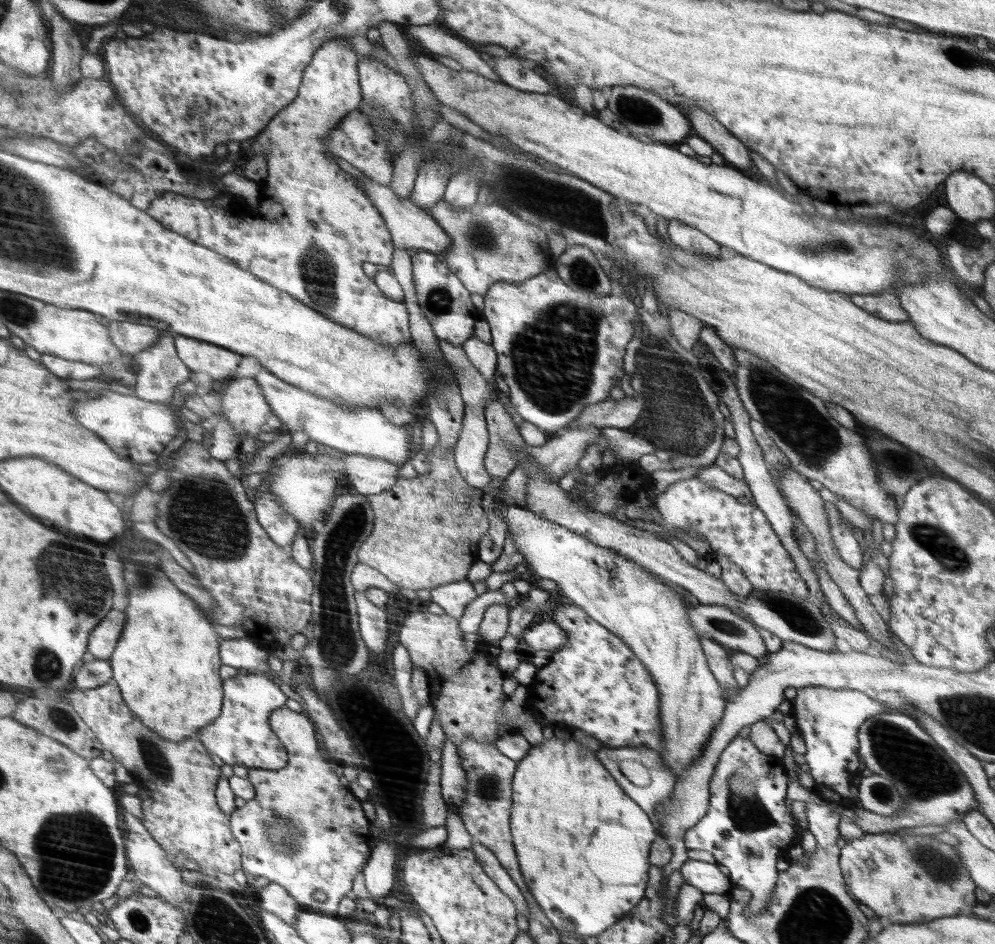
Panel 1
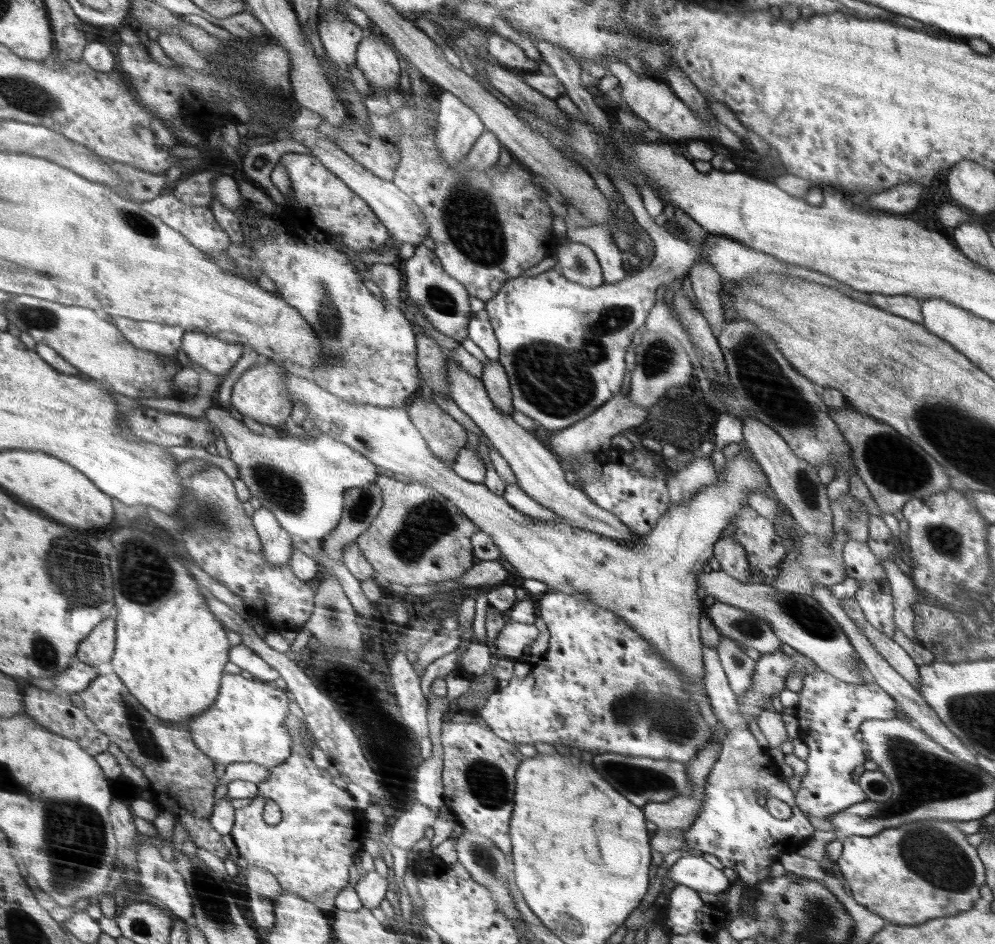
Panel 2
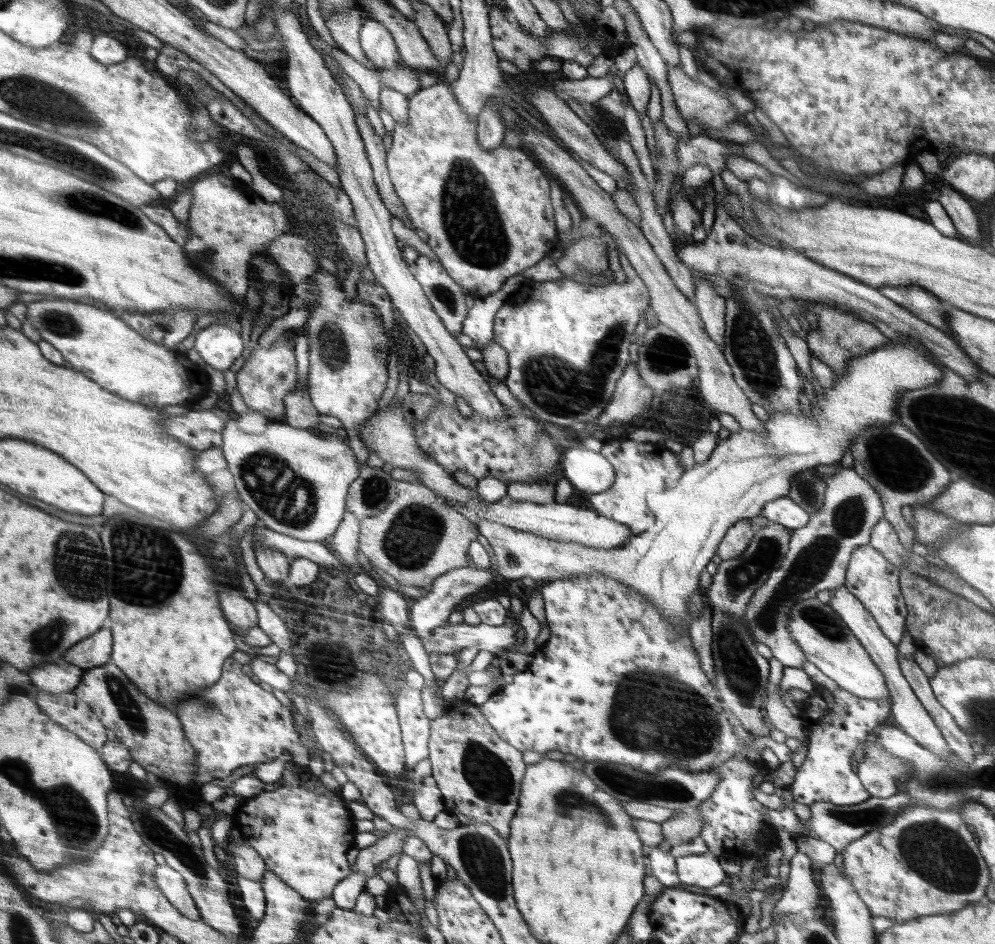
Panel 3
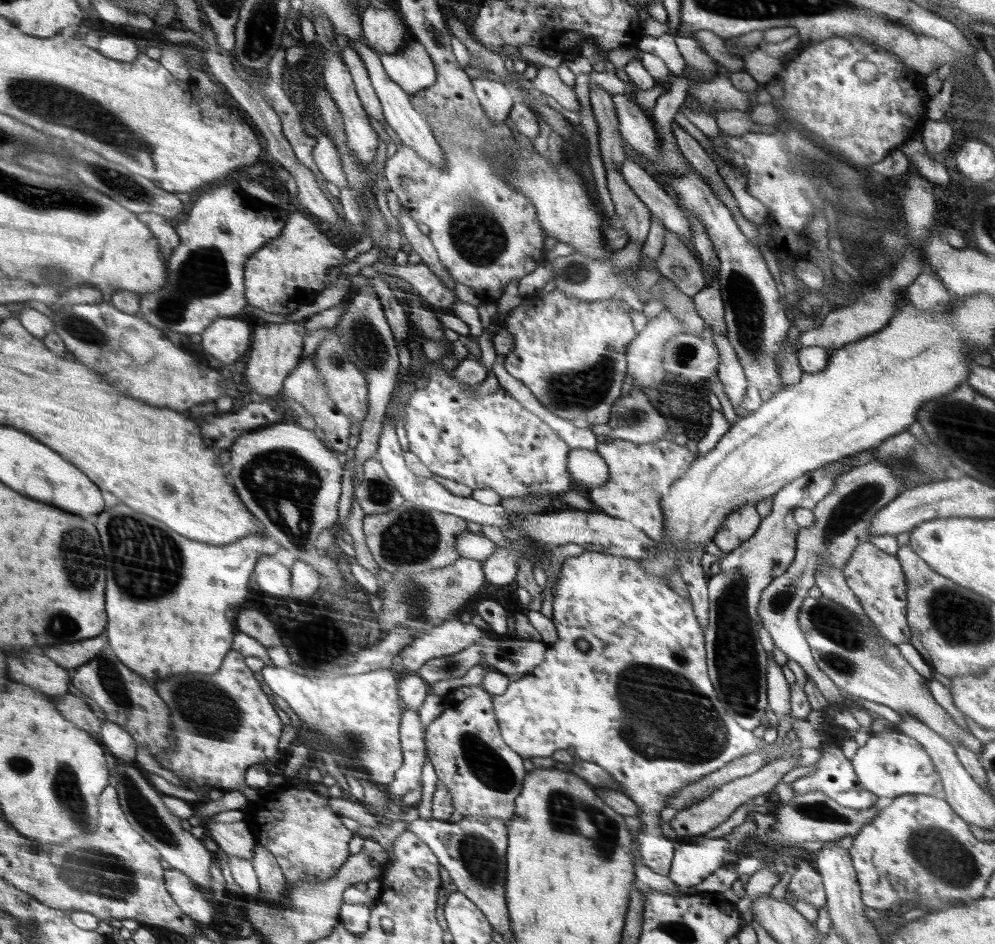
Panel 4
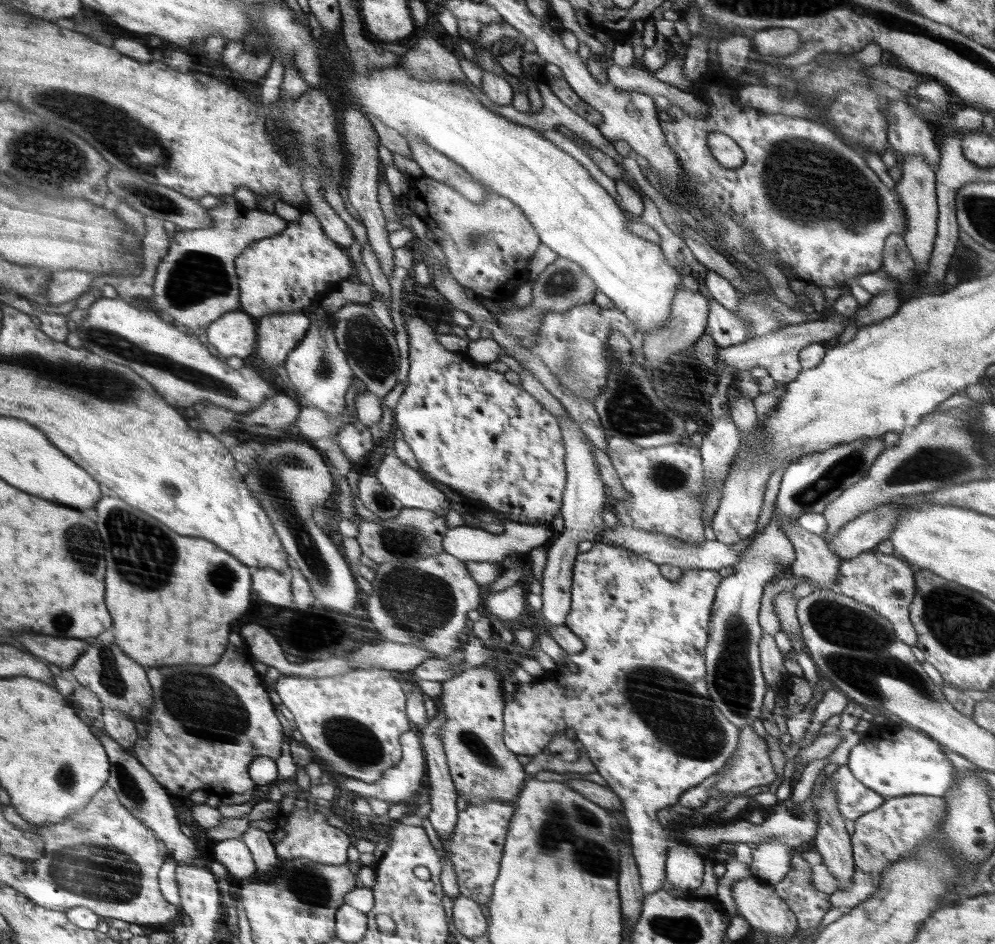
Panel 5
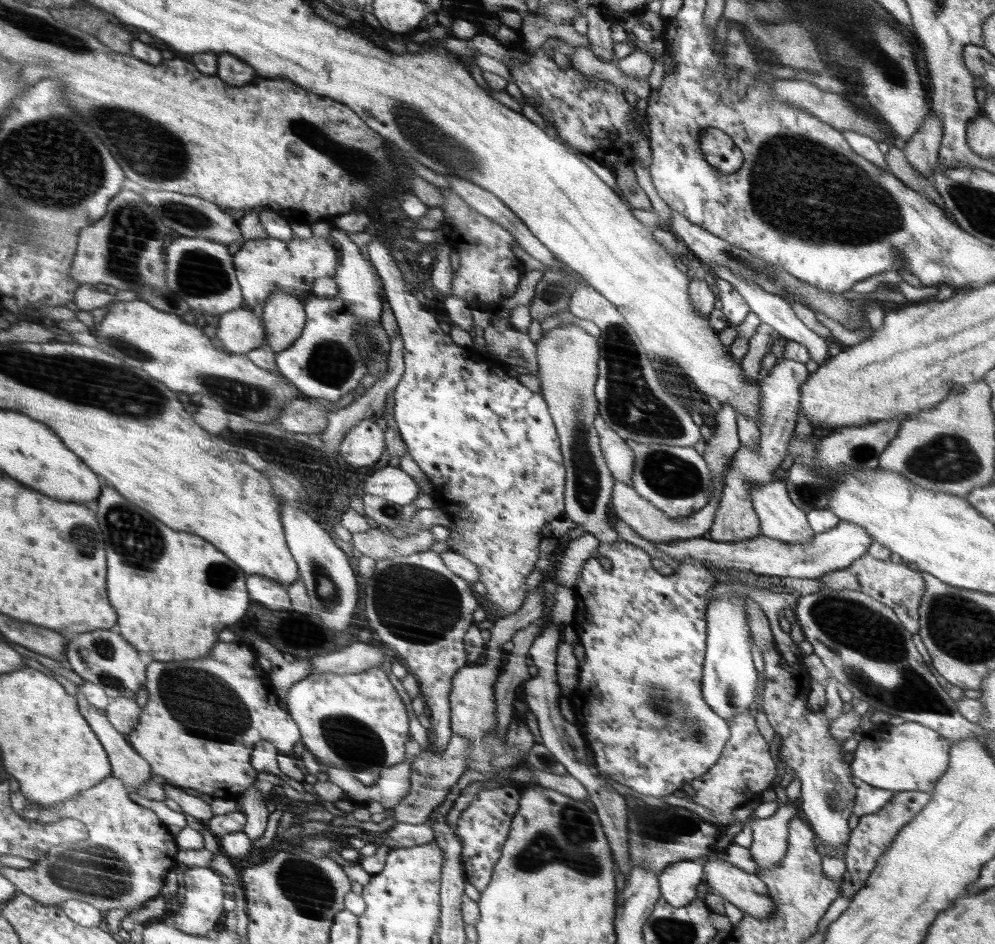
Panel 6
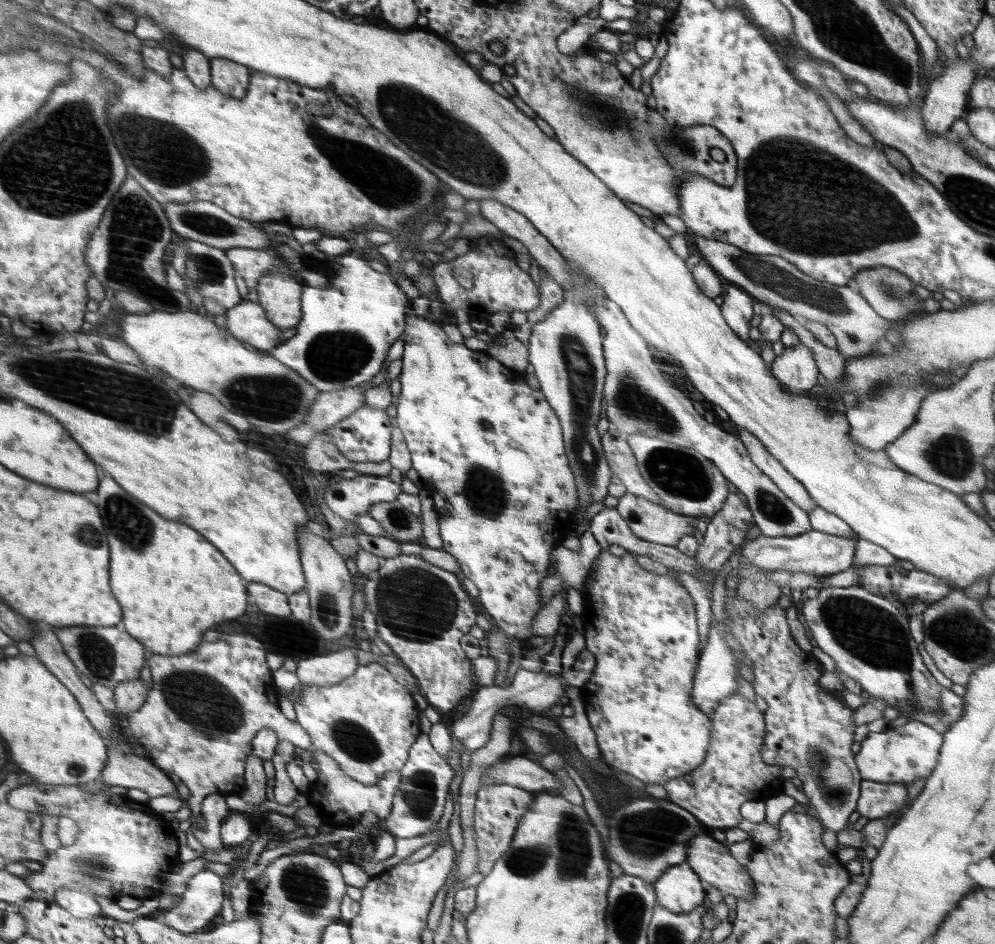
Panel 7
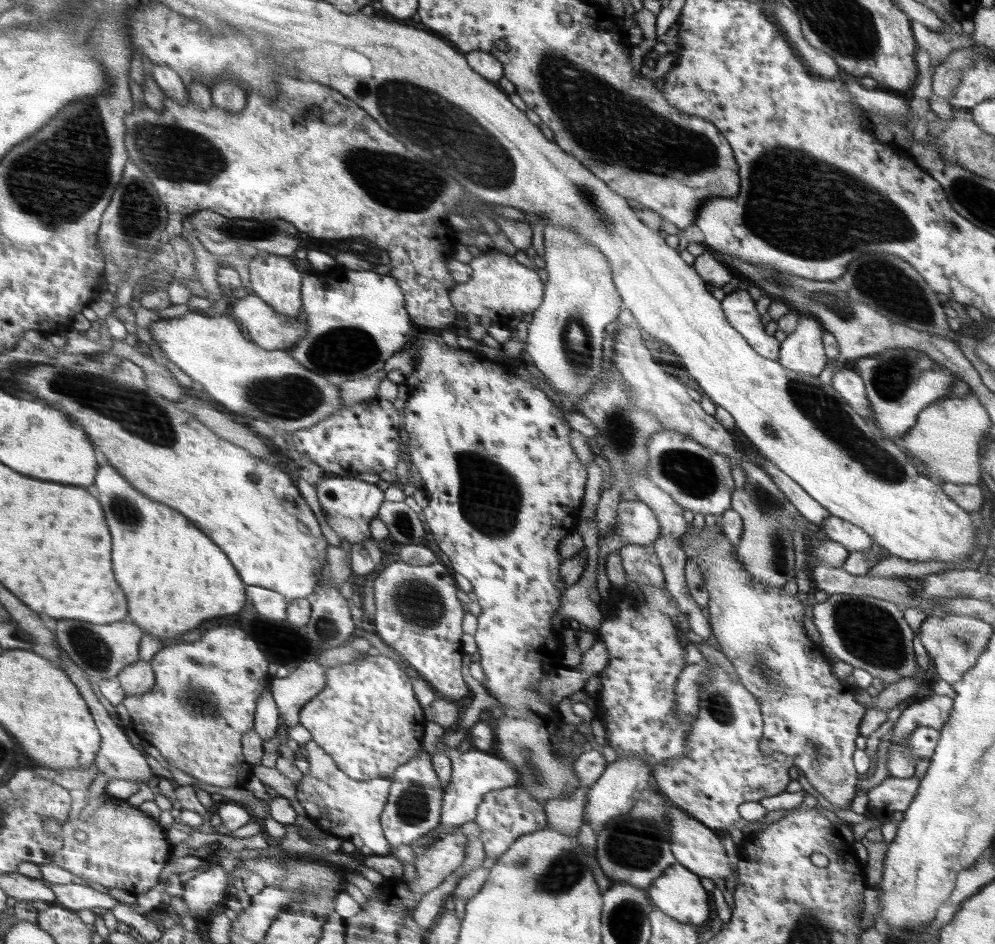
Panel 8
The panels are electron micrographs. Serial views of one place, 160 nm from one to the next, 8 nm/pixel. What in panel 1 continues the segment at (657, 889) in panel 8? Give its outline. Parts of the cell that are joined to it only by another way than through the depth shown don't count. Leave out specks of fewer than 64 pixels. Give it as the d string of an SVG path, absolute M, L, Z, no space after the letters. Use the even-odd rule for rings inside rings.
M688 860L679 869L685 879L685 883L702 889L708 894L726 894L726 890L732 890L732 882L716 868L715 864L708 864L702 860Z

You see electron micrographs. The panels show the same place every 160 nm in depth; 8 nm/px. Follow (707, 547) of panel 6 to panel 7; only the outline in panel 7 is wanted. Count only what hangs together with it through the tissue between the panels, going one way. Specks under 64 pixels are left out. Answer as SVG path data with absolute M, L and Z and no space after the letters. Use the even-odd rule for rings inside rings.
M817 530L794 537L767 537L759 535L751 541L743 543L739 550L742 560L753 564L756 568L766 570L786 570L805 572L806 574L824 574L826 576L848 570L853 566L856 539L829 535Z

